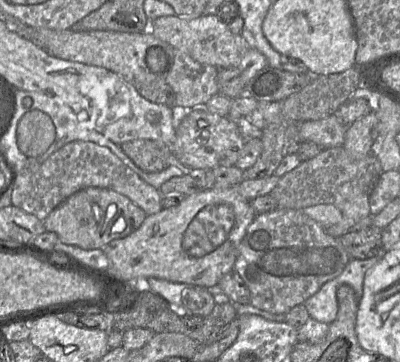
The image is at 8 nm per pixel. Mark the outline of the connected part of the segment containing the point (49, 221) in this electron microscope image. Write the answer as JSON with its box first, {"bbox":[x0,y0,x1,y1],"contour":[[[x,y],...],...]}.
{"bbox":[44,188,147,249],"contour":[[[83,188],[59,204],[44,219],[46,231],[54,232],[60,242],[83,249],[105,247],[138,229],[147,214],[128,197],[108,188]]]}

